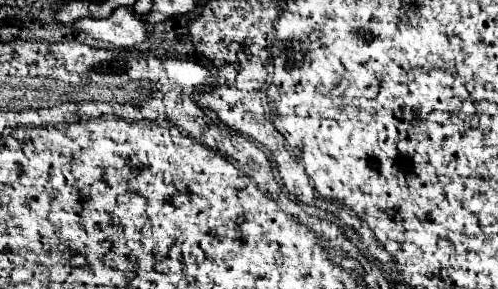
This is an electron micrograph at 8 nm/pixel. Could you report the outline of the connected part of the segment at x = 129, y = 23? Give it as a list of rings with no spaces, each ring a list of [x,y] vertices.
[[[117,7],[107,19],[79,19],[75,27],[113,47],[131,47],[143,43],[149,35],[145,21],[131,7]]]

